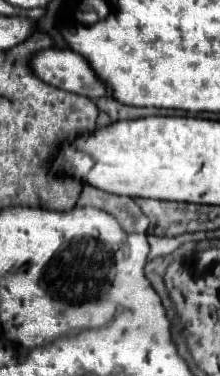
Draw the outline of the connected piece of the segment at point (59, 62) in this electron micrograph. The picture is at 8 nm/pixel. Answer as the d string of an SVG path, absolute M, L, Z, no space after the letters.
M45 48L35 52L29 60L29 68L33 74L47 84L69 90L73 94L81 94L87 98L107 96L107 88L103 82L93 74L87 60L73 50L61 48Z

